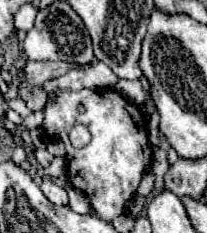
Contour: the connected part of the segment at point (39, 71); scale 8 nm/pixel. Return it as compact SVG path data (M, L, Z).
M28 61L22 69L24 75L18 85L18 97L26 103L30 111L42 111L48 99L44 83L48 79L64 75L72 67L74 67L72 63L64 61Z

